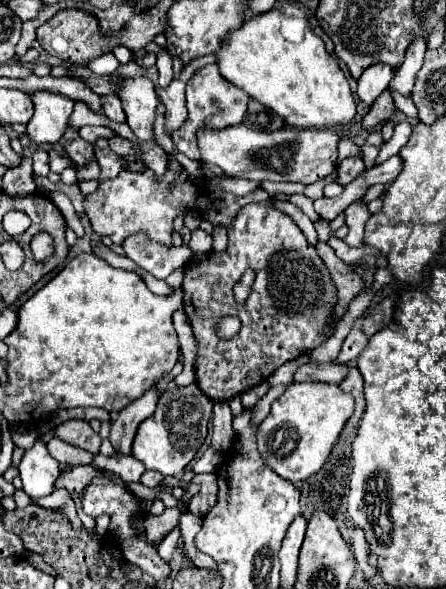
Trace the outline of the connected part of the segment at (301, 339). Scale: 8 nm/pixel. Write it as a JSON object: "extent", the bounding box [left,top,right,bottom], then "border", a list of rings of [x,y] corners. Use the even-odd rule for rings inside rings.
{"extent":[182,202,338,402],"border":[[[268,202],[248,204],[238,212],[228,230],[228,248],[224,252],[208,252],[202,260],[190,260],[190,264],[186,264],[182,290],[184,312],[198,340],[196,384],[212,402],[228,402],[234,396],[248,392],[262,380],[268,380],[282,364],[314,350],[334,334],[332,312],[334,304],[338,302],[338,294],[334,282],[330,280],[328,268],[318,256],[316,248],[302,236],[302,230],[294,224],[294,220],[274,210]],[[248,268],[256,272],[252,294],[248,296],[246,304],[236,304],[232,286]],[[226,316],[236,316],[242,326],[236,336],[224,340],[218,338],[216,326]]]}

